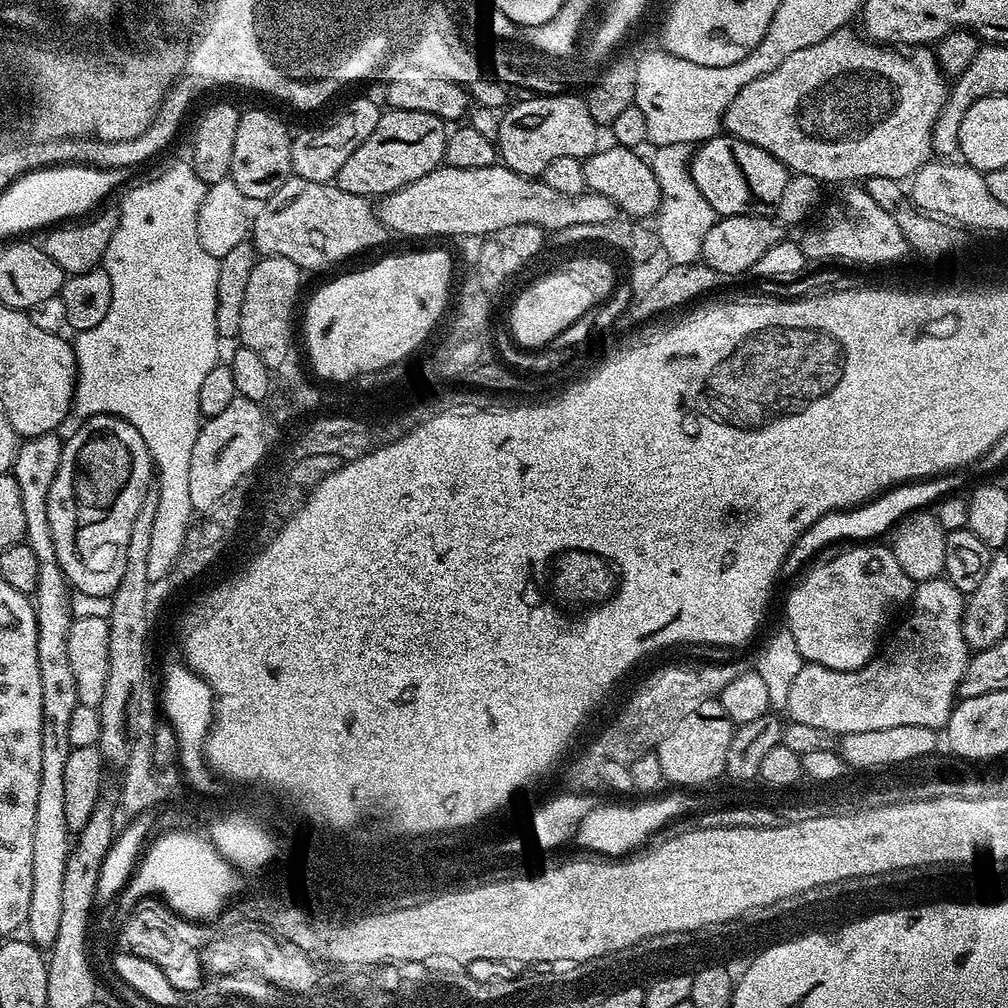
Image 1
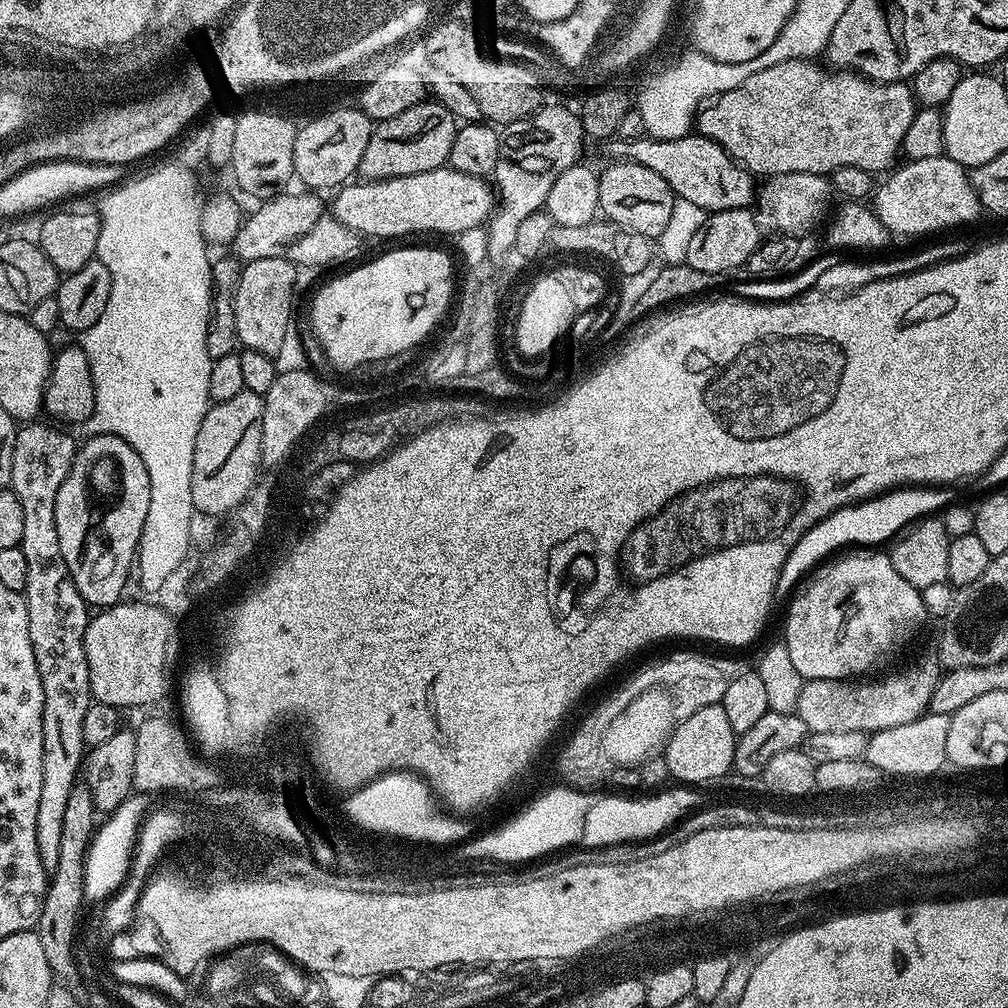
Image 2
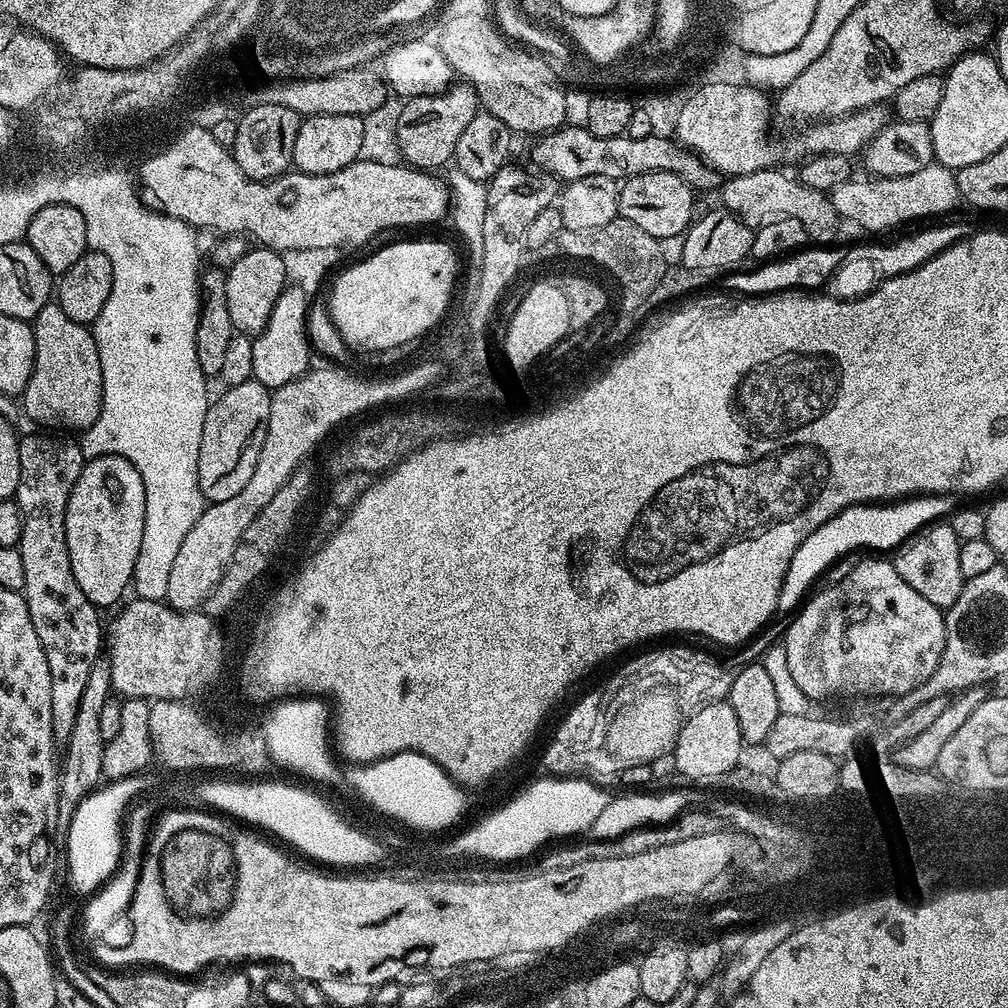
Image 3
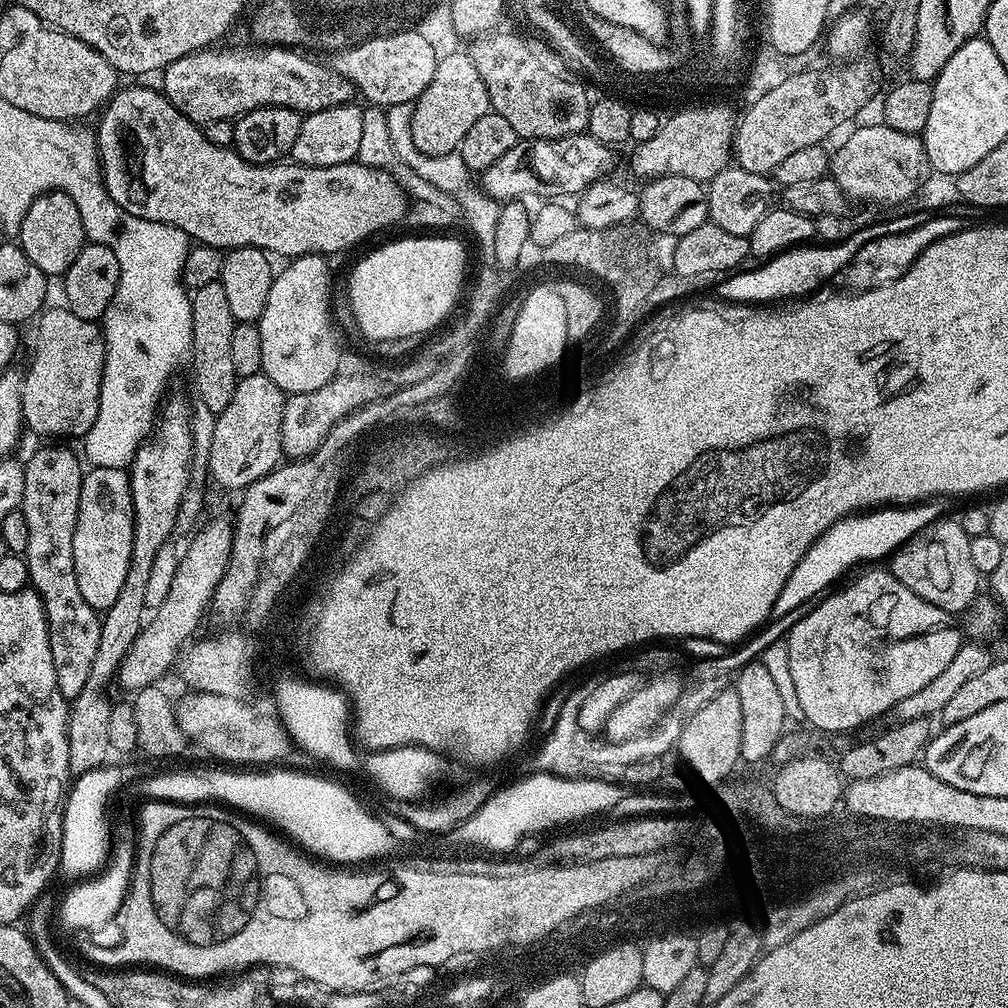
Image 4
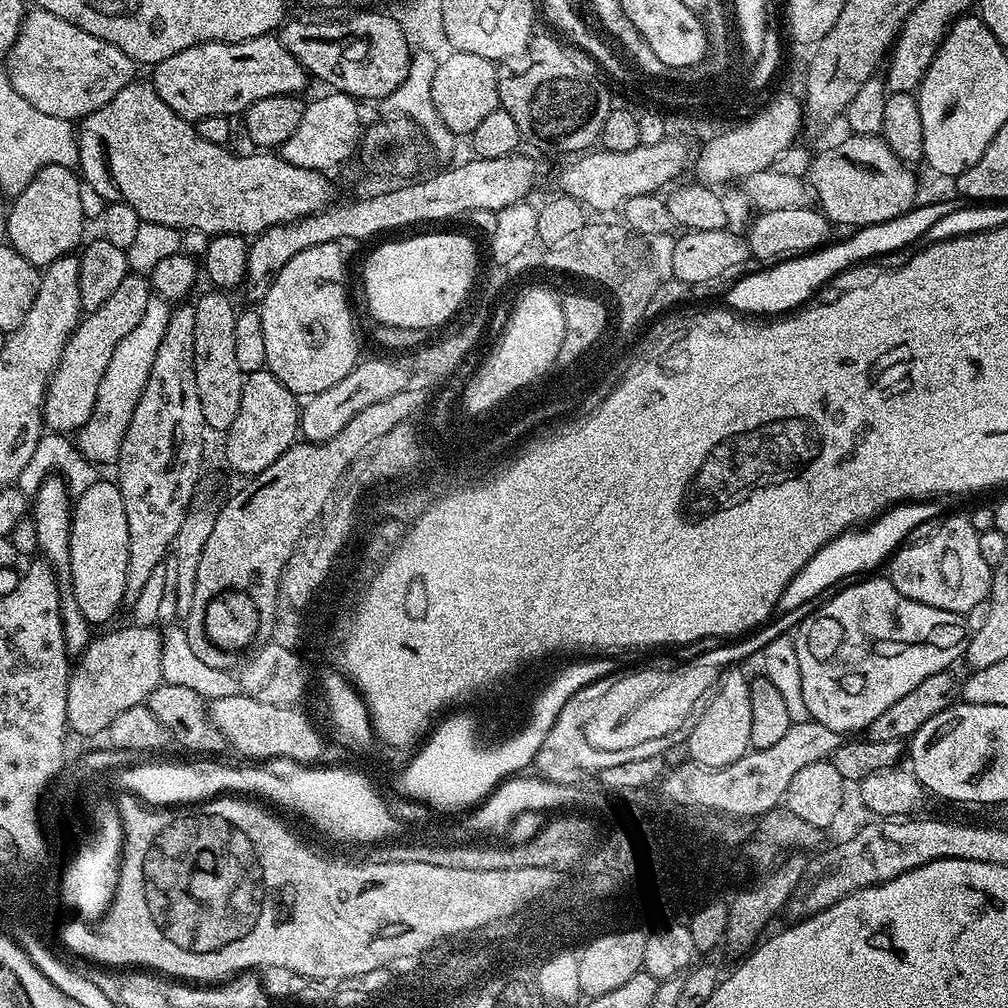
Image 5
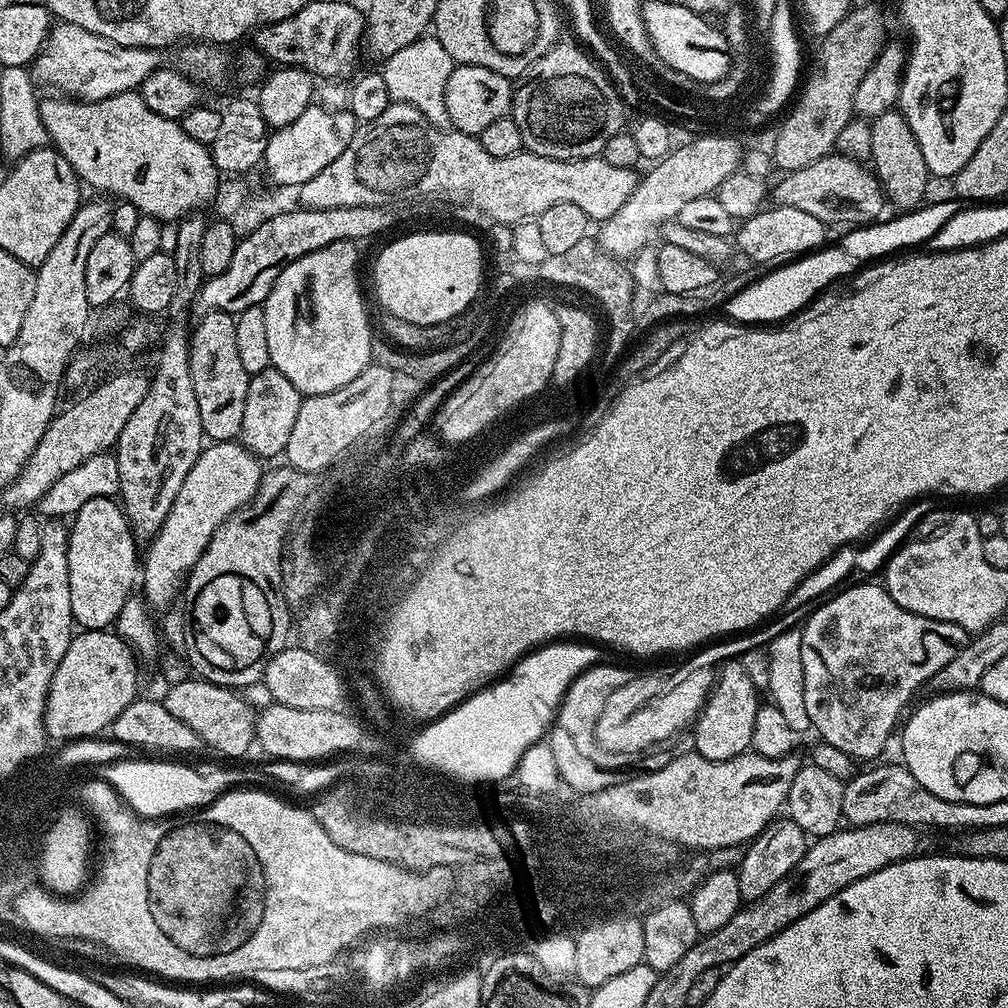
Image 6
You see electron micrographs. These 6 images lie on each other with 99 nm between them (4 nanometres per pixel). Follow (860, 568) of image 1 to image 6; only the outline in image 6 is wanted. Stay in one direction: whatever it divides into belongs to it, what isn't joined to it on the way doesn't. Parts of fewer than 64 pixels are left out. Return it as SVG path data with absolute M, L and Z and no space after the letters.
M880 582L856 584L842 591L828 598L822 608L802 624L806 714L810 714L812 728L823 743L838 746L838 750L850 754L857 762L872 762L880 758L875 756L883 754L896 728L896 719L905 715L904 707L911 702L912 695L919 688L923 689L929 678L946 666L946 662L953 660L959 649L968 645L970 633L957 624L938 622L898 606Z

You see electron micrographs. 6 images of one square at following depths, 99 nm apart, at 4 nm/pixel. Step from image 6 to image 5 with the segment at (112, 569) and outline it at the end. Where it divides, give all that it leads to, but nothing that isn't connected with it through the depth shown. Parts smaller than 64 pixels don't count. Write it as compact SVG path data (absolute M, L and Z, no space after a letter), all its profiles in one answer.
M98 479L88 490L77 495L72 504L72 589L78 610L82 610L93 626L114 619L116 611L122 608L126 590L126 558L130 558L130 526L126 526L126 506L122 506L119 484L108 480Z

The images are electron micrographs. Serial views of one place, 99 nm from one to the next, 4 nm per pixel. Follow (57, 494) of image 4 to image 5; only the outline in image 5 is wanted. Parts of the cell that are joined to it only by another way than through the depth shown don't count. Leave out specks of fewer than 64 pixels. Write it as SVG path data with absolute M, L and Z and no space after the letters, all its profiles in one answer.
M56 474L44 479L39 490L32 497L30 515L35 522L34 534L38 534L38 549L44 563L52 568L56 581L60 584L60 613L62 614L62 634L67 651L79 654L94 639L93 625L78 610L78 602L72 589L72 571L70 570L70 534L72 533L72 495L62 477Z

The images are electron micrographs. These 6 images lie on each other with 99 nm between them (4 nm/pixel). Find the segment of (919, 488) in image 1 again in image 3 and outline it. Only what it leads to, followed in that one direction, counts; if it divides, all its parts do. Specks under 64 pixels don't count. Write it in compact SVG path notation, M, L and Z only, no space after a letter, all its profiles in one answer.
M955 493L920 494L883 504L852 505L840 512L826 521L818 530L814 530L814 533L804 539L798 550L794 552L782 582L782 590L779 591L776 603L777 613L782 616L793 613L801 605L802 596L806 590L838 558L856 548L895 549L918 529L951 515L959 505L958 500L959 497Z

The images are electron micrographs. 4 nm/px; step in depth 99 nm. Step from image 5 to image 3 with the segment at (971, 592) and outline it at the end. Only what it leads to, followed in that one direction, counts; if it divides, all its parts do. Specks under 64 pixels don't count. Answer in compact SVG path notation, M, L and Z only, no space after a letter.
M933 522L917 530L895 549L891 562L896 573L906 581L926 602L934 602L941 610L947 610L963 590L964 575L958 558L961 540L954 534L951 523Z

